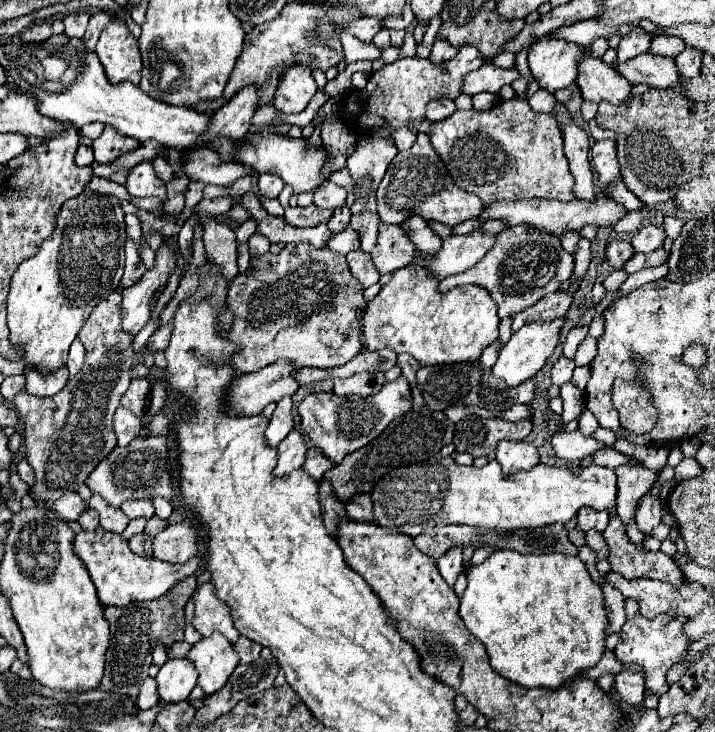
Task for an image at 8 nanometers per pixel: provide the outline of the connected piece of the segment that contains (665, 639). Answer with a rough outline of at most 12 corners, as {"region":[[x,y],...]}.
{"region":[[625,600],[615,656],[649,664],[649,690],[669,690],[667,670],[687,656],[685,616],[645,618]]}

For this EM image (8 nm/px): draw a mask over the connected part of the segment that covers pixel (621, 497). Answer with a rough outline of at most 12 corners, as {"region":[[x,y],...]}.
{"region":[[622,464],[617,474],[617,516],[635,518],[639,500],[659,472]]}

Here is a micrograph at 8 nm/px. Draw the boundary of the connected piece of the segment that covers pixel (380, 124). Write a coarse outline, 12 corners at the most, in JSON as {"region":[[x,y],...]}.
{"region":[[473,46],[443,64],[399,58],[349,94],[365,130],[405,128],[425,104],[457,98],[483,66]]}

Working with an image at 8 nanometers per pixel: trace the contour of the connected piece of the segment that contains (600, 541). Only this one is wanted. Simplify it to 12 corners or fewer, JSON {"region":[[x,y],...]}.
{"region":[[587,532],[587,546],[597,552],[597,560],[609,556],[601,532]]}

